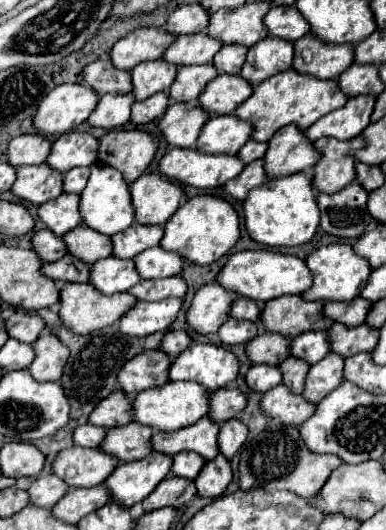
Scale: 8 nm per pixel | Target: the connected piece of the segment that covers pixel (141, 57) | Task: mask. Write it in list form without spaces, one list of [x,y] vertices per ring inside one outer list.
[[[138,28],[112,46],[110,60],[118,70],[130,72],[140,62],[162,58],[164,50],[174,42],[174,38],[176,36],[162,28]]]

